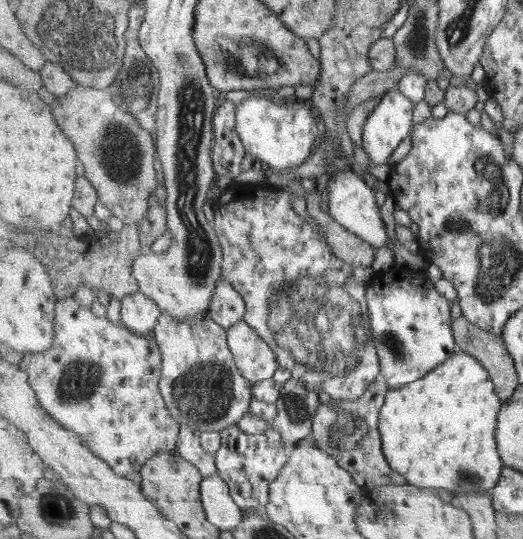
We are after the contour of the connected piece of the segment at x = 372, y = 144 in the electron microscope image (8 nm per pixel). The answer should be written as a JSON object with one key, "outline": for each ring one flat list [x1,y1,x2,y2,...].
{"outline":[[400,89,382,96,370,114,363,133,365,153,375,164,386,164,413,130,413,103]]}

